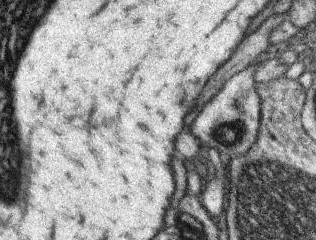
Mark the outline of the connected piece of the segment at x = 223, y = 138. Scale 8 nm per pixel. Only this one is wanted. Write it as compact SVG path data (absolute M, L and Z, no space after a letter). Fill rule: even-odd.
M254 62L248 68L232 76L224 88L215 94L192 122L190 130L201 145L216 148L224 157L242 156L257 141L261 120L261 100L257 93L254 70L260 63Z

